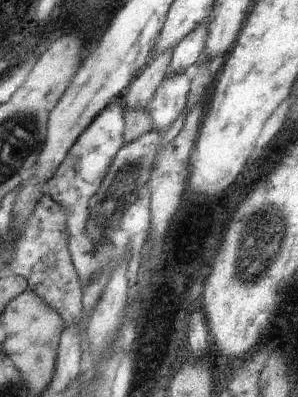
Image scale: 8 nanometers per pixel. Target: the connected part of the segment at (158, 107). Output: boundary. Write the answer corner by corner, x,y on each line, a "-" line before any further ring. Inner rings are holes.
185,72
163,76
163,80
157,84
151,96
148,107
149,116
157,132
165,133
179,118
179,114
185,108
187,92
189,92
189,80

